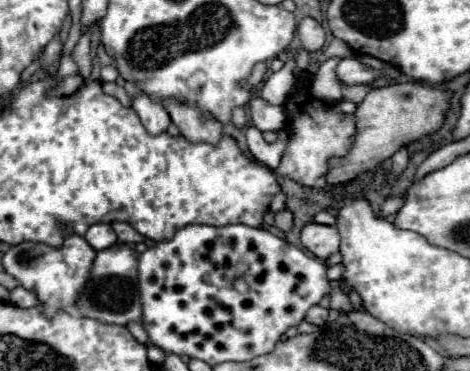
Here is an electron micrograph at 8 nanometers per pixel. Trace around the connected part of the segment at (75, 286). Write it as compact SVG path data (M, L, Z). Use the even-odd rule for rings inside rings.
M65 230L65 232L67 232L67 240L65 240L63 248L59 248L59 250L51 248L47 244L23 242L23 244L11 246L3 254L5 272L15 276L23 284L23 288L37 294L37 298L43 306L43 314L49 318L57 310L69 310L69 312L75 310L77 294L85 286L85 280L89 280L89 268L93 264L93 256L95 256L95 250L89 248L89 244L85 242L83 236L77 236L71 230Z

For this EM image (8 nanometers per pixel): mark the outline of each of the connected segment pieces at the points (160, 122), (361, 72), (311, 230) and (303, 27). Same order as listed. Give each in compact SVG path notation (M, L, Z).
M139 94L133 98L133 108L139 114L139 118L149 134L161 134L171 124L171 118L165 112L165 108L145 94Z
M343 58L337 66L337 78L345 84L373 84L381 78L381 72L365 66L357 58Z
M311 222L301 230L301 242L307 246L317 258L329 258L339 252L339 232L335 226L325 226Z
M303 18L299 22L299 40L307 52L321 50L325 44L325 30L315 18Z

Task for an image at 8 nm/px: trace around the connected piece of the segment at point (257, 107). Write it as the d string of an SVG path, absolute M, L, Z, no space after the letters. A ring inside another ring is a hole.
M253 96L249 102L249 110L251 110L251 120L253 126L257 126L261 132L267 130L281 130L287 124L287 112L283 106L273 106L267 104L263 98Z

